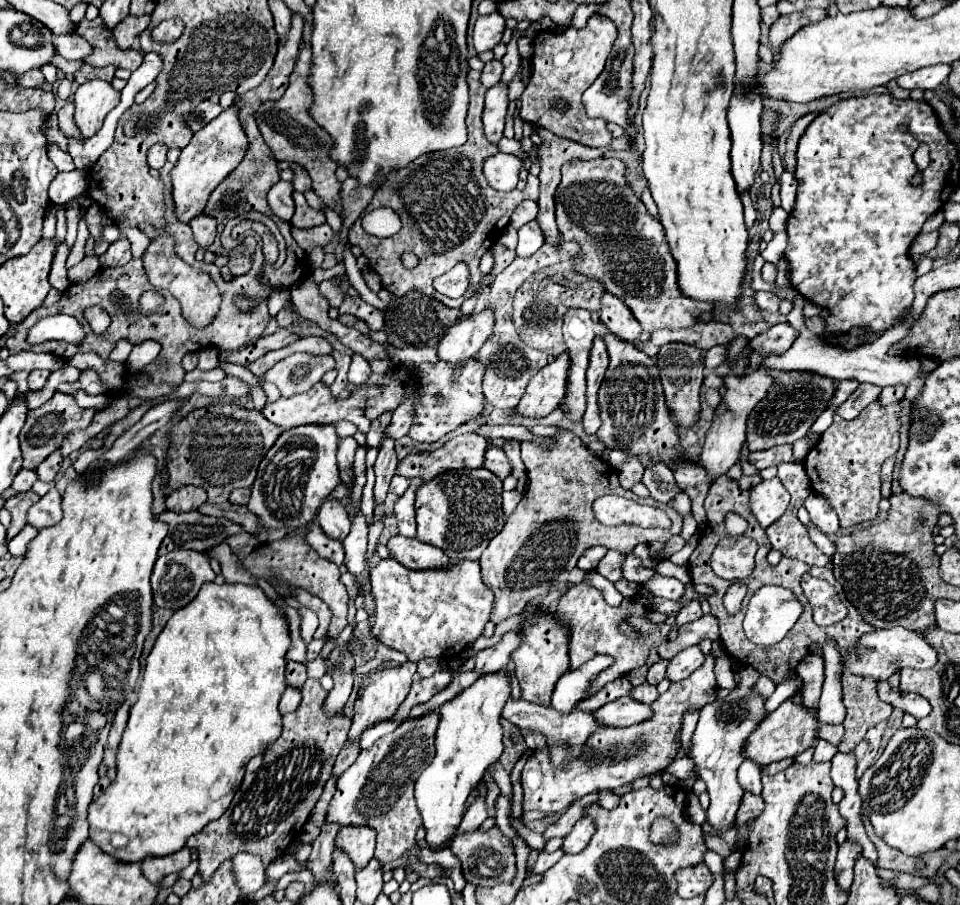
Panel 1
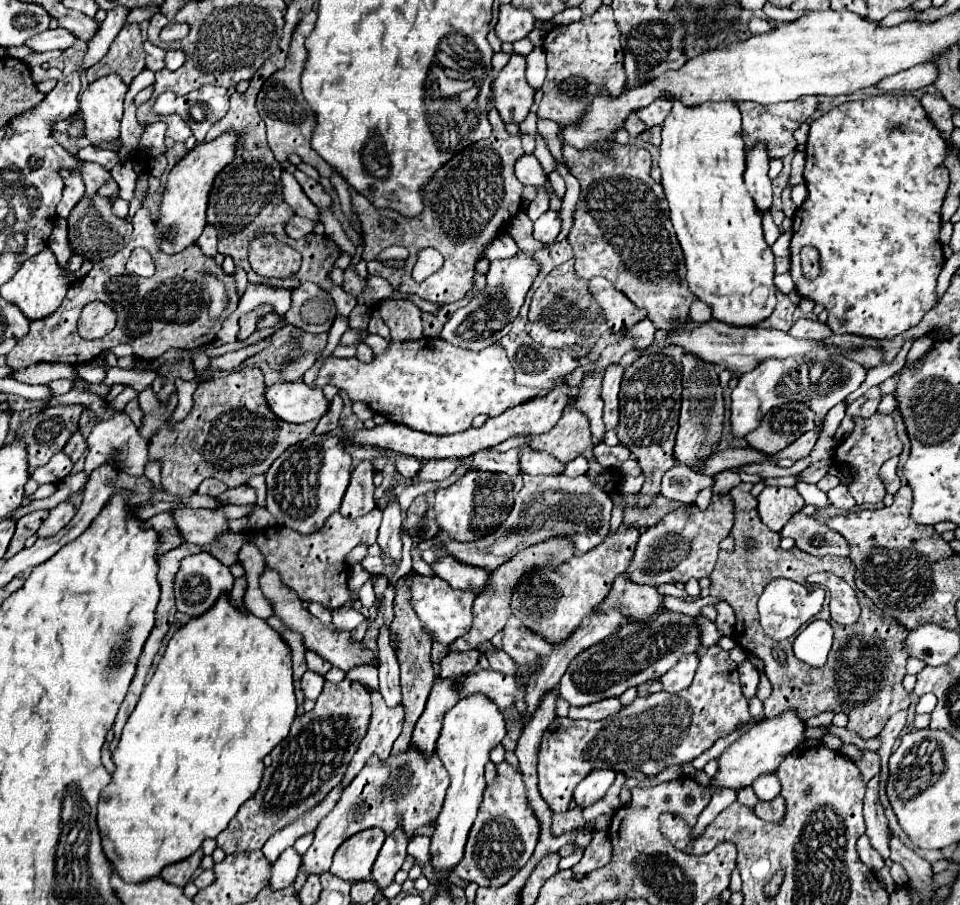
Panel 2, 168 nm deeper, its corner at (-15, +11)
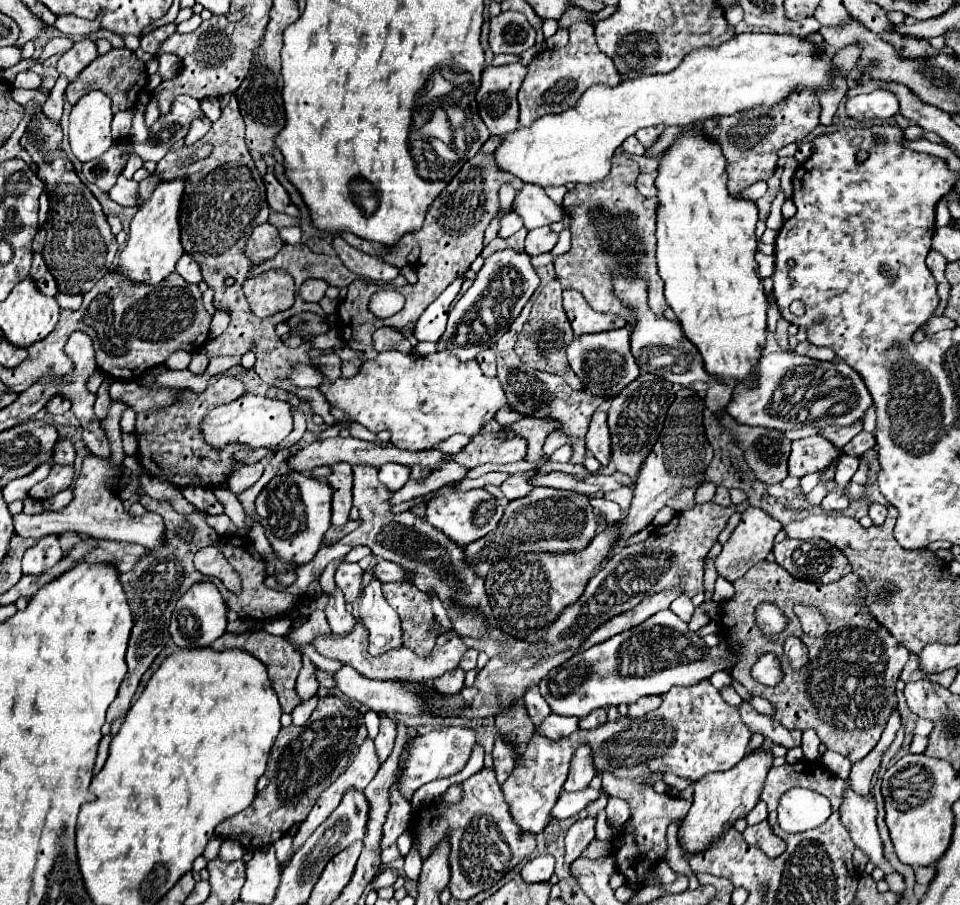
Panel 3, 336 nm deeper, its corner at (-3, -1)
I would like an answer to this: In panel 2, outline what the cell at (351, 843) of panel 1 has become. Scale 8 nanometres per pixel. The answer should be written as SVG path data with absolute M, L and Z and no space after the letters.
M379 827L365 829L345 839L343 845L335 851L331 873L343 877L345 881L369 879L371 867L379 855L383 841L385 833Z

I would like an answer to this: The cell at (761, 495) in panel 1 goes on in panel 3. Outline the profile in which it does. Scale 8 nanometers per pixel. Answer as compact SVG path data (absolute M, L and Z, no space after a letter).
M747 507L743 513L741 513L741 521L739 525L735 527L733 535L729 537L729 541L723 545L723 551L719 553L719 557L715 559L715 569L717 569L717 575L727 579L729 583L737 581L739 577L743 577L753 565L757 565L759 561L763 561L771 549L773 549L773 539L775 535L781 531L779 529L779 521L771 519L767 513L763 513L761 509L757 507Z

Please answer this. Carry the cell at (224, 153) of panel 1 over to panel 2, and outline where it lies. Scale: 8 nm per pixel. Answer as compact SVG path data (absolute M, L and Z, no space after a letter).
M225 131L217 139L199 143L179 163L175 163L175 167L167 177L165 195L161 201L161 213L157 221L167 241L161 245L165 253L183 251L187 245L199 239L203 227L207 225L207 205L209 205L209 193L213 189L213 181L219 175L219 171L235 159L237 145L239 145L239 135L235 131Z

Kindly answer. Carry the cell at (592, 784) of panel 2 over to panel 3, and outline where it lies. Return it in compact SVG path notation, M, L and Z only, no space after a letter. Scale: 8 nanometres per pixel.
M581 745L575 749L571 767L569 767L569 777L563 785L565 791L581 791L589 785L589 781L595 777L595 767L593 767L593 751L589 745Z

